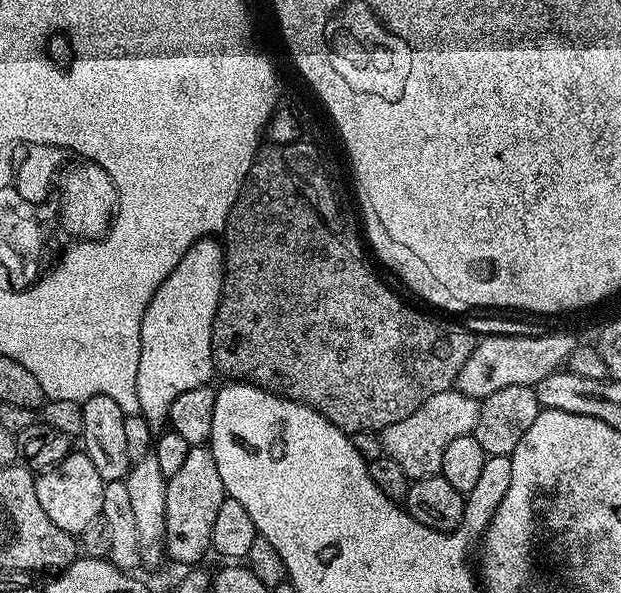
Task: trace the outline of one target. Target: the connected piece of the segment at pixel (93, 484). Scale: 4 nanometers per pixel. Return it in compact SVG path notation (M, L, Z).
M70 452L52 469L42 471L35 479L37 501L45 508L45 516L65 532L76 536L82 535L89 524L103 513L104 480L101 472L93 468L86 452Z

